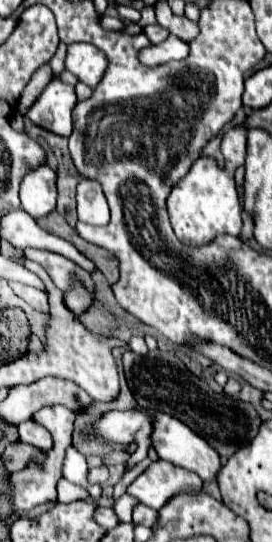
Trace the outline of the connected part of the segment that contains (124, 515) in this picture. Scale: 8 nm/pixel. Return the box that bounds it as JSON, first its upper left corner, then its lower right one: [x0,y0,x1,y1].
[113,494,137,524]

